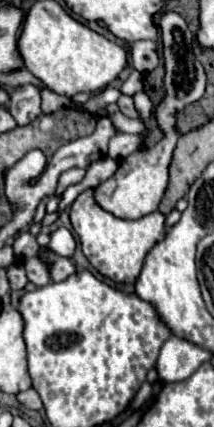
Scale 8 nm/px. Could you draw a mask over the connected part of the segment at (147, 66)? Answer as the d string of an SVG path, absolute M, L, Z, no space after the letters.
M139 40L131 48L131 62L133 68L139 70L141 74L151 72L157 66L157 48L153 40Z

